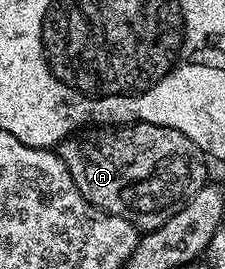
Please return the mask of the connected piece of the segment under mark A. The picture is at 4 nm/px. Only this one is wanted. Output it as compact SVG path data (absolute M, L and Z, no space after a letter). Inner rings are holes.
M151 123L98 125L75 133L58 144L56 153L64 161L76 189L93 207L124 217L143 232L164 225L208 183L206 152L184 133Z

